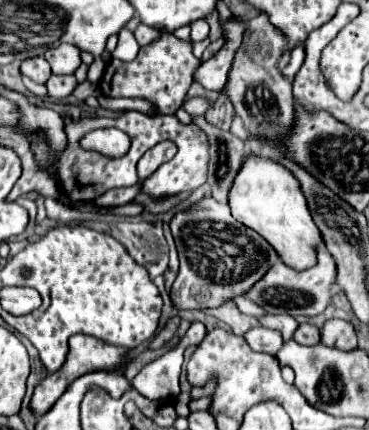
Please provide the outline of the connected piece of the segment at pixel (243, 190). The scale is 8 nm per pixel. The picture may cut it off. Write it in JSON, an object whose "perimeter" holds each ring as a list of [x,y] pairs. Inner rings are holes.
{"perimeter":[[[262,157],[248,159],[246,167],[242,167],[234,187],[230,189],[228,203],[234,219],[264,237],[278,253],[282,263],[296,271],[310,269],[314,263],[318,263],[316,249],[324,245],[324,239],[312,221],[306,197],[302,195],[298,181],[290,171],[286,171],[286,167]]]}

